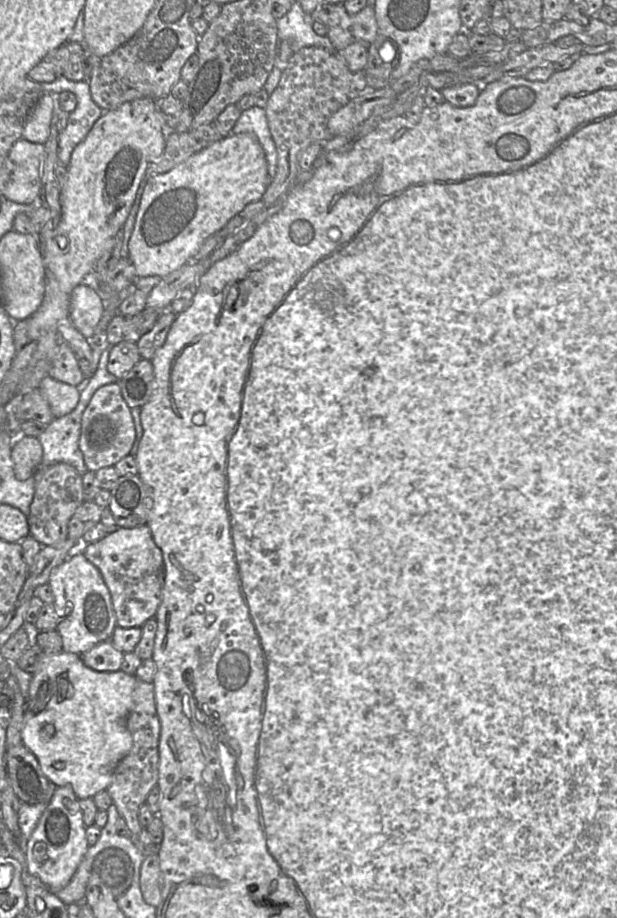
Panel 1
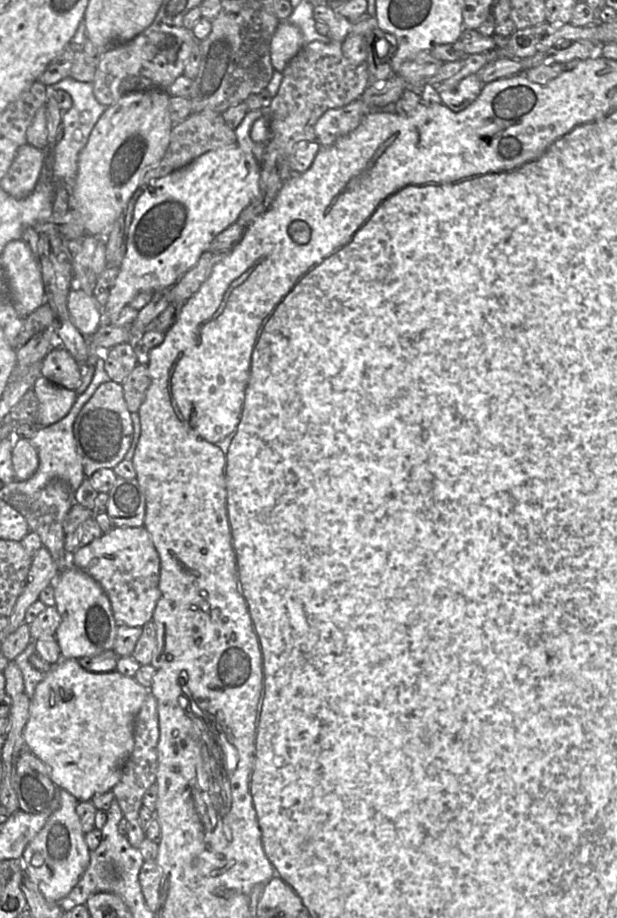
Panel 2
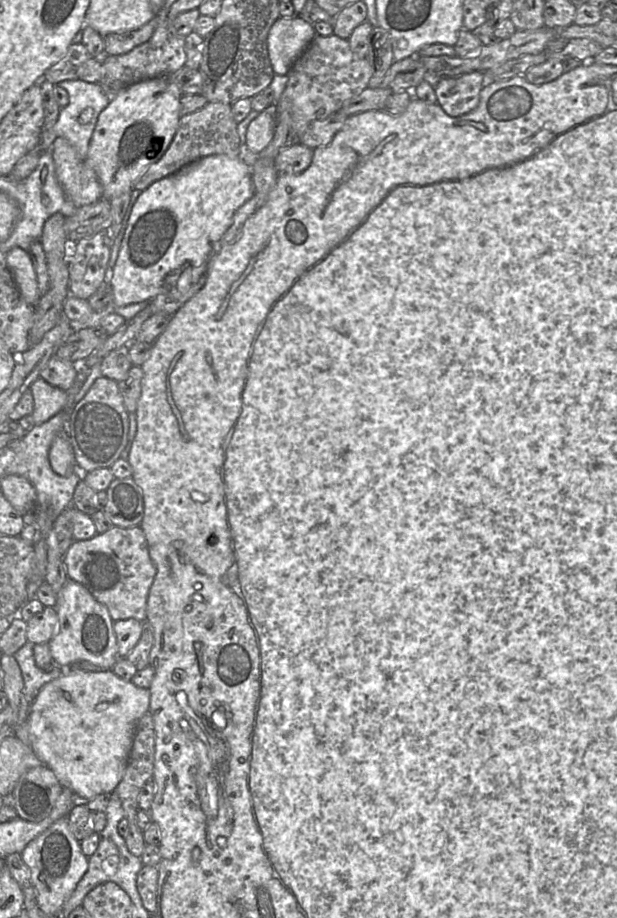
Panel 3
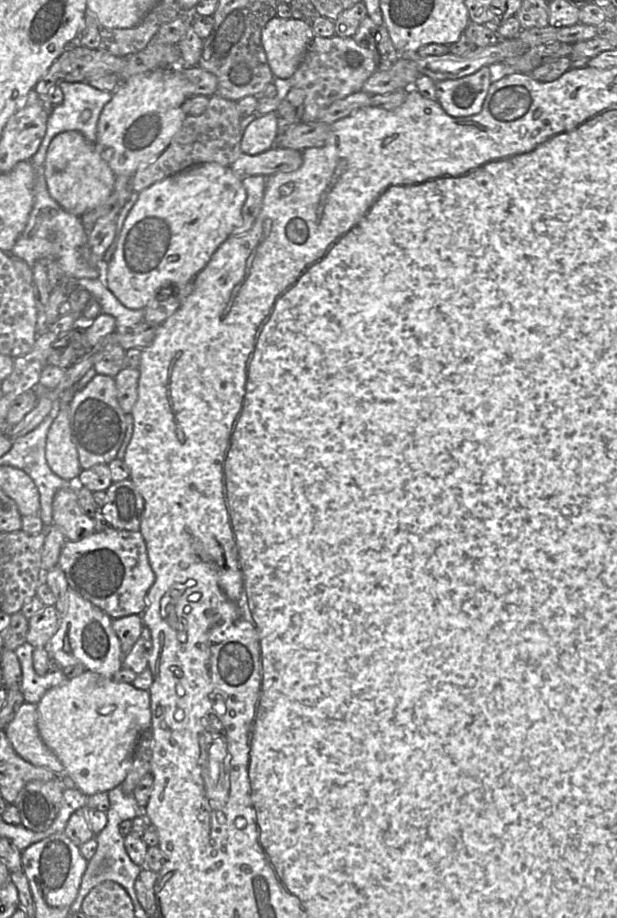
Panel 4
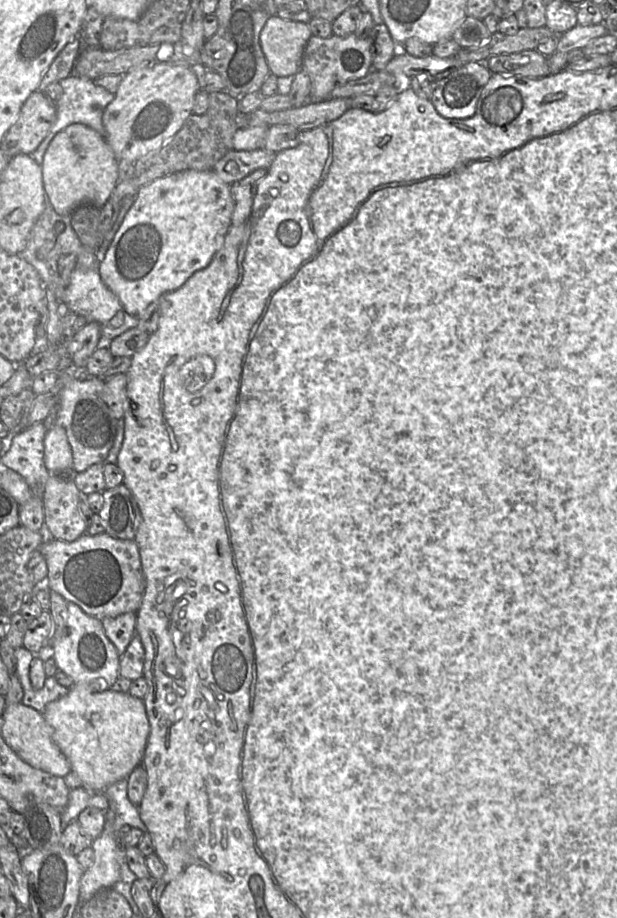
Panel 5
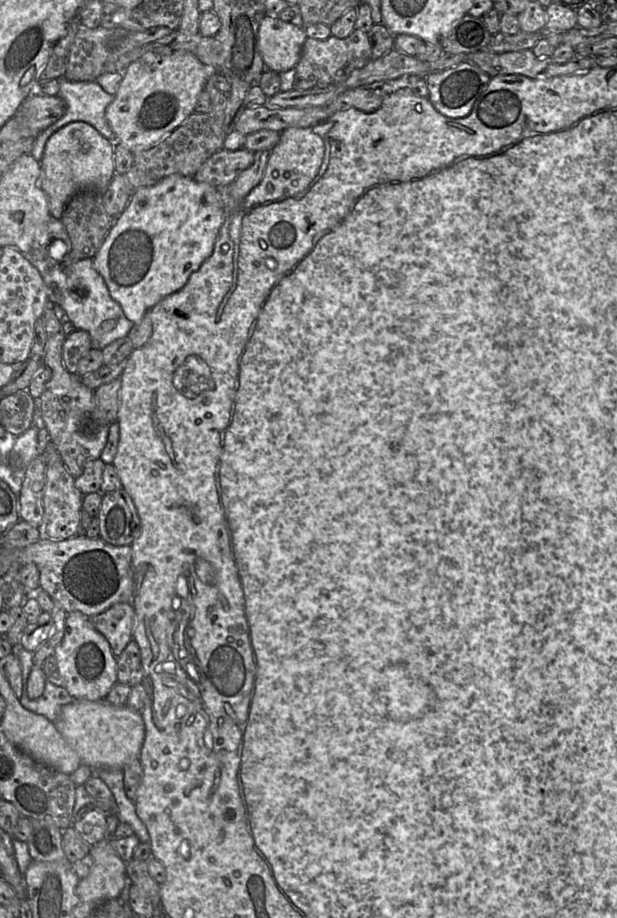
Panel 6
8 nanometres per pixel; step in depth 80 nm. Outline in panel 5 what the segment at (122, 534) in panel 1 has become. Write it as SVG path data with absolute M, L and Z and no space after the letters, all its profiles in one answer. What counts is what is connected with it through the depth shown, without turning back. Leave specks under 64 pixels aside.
M107 533L98 535L84 534L75 541L64 542L47 538L36 550L44 556L47 564L47 587L60 594L67 602L79 606L86 614L103 619L134 612L140 607L145 590L139 548L134 540L120 540Z

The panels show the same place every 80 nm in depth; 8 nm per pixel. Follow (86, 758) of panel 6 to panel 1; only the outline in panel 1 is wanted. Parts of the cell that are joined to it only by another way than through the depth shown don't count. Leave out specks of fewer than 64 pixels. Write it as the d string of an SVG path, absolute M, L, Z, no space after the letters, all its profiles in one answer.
M38 651L21 736L51 783L56 787L70 786L78 799L93 798L107 790L117 765L132 747L127 717L135 685L134 675L121 670L92 670L78 654Z

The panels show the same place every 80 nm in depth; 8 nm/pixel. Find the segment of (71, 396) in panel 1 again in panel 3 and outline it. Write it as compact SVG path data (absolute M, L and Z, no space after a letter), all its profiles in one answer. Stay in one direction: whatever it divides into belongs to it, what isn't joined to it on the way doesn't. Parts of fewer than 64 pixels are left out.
M41 377L32 383L30 391L34 399L34 409L32 414L17 421L20 425L34 427L42 424L62 411L66 406L67 392L50 385Z

